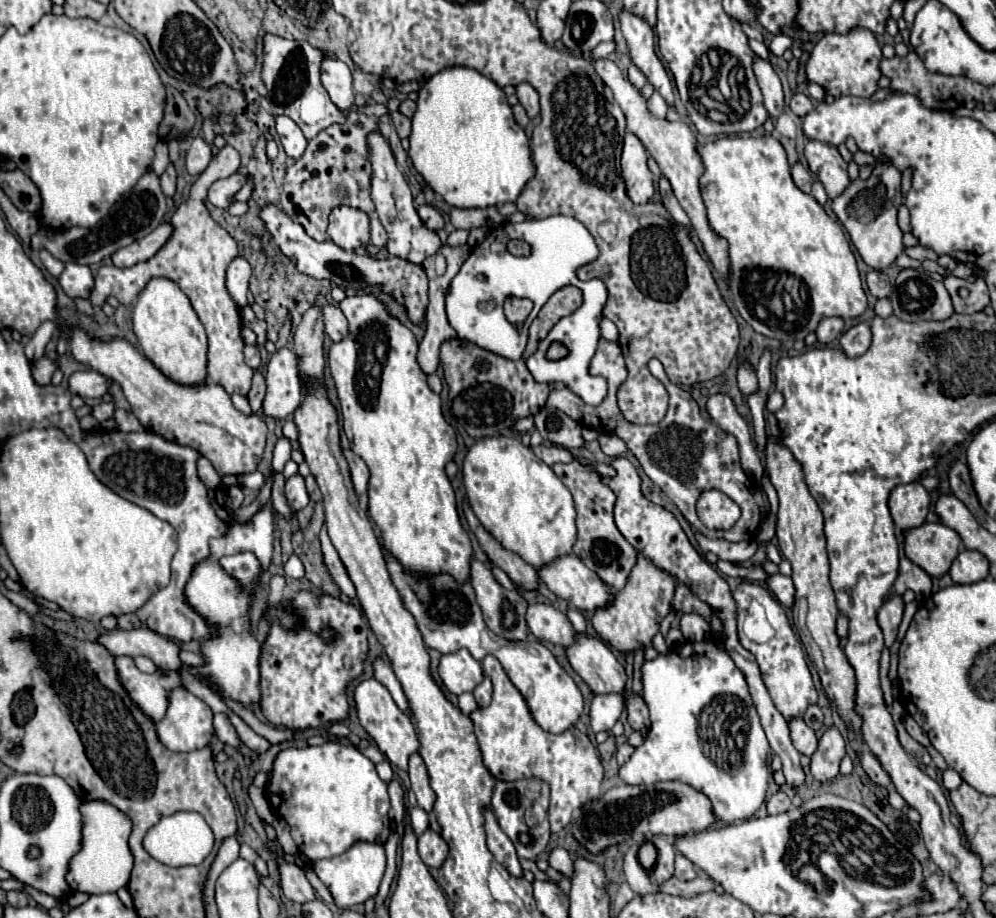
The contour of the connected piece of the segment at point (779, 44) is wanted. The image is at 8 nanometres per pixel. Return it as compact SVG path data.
M777 34L773 40L771 40L771 44L769 44L769 50L771 50L771 54L775 54L775 56L783 56L783 52L787 50L787 48L791 48L791 44L793 44L793 38L789 38L789 36L785 36L785 34Z

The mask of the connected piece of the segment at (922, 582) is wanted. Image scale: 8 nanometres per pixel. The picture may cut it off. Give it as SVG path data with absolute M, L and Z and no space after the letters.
M907 558L899 560L899 576L895 580L895 592L903 594L905 590L913 590L919 598L925 598L931 594L931 576L921 570L917 564L913 564Z

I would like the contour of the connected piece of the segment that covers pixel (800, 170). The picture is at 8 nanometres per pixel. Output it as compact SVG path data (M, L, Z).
M797 162L797 164L791 168L791 176L793 176L793 180L795 180L795 184L797 184L799 190L811 192L811 174L809 174L807 168L803 168L803 166Z

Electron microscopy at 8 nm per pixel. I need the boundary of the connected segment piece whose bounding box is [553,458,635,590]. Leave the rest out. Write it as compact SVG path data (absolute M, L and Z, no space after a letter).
M579 458L567 464L553 464L553 472L569 488L577 510L577 542L573 544L573 554L583 560L583 564L593 570L609 588L621 590L627 576L635 564L635 550L625 542L625 536L617 530L613 522L615 494L605 486L593 464L581 464Z

